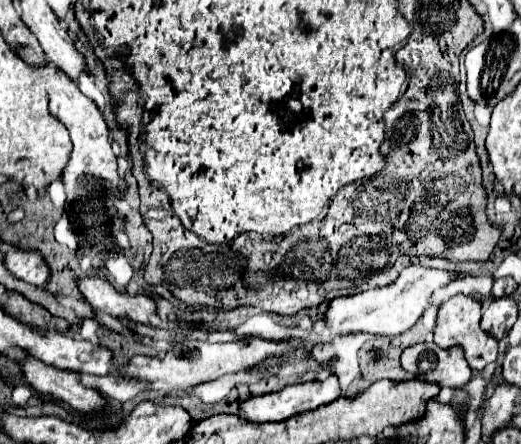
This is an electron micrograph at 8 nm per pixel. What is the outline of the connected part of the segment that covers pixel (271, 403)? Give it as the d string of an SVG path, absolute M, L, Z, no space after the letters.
M331 374L325 380L299 382L299 384L285 386L279 392L271 392L271 394L265 394L265 396L251 398L251 400L241 404L241 410L243 410L243 418L247 418L249 422L257 422L257 424L261 424L261 422L281 422L281 420L287 420L287 418L291 418L295 414L309 412L309 410L315 410L315 408L319 408L323 404L329 404L329 402L337 400L339 396L341 396L341 386L337 382L337 376Z

